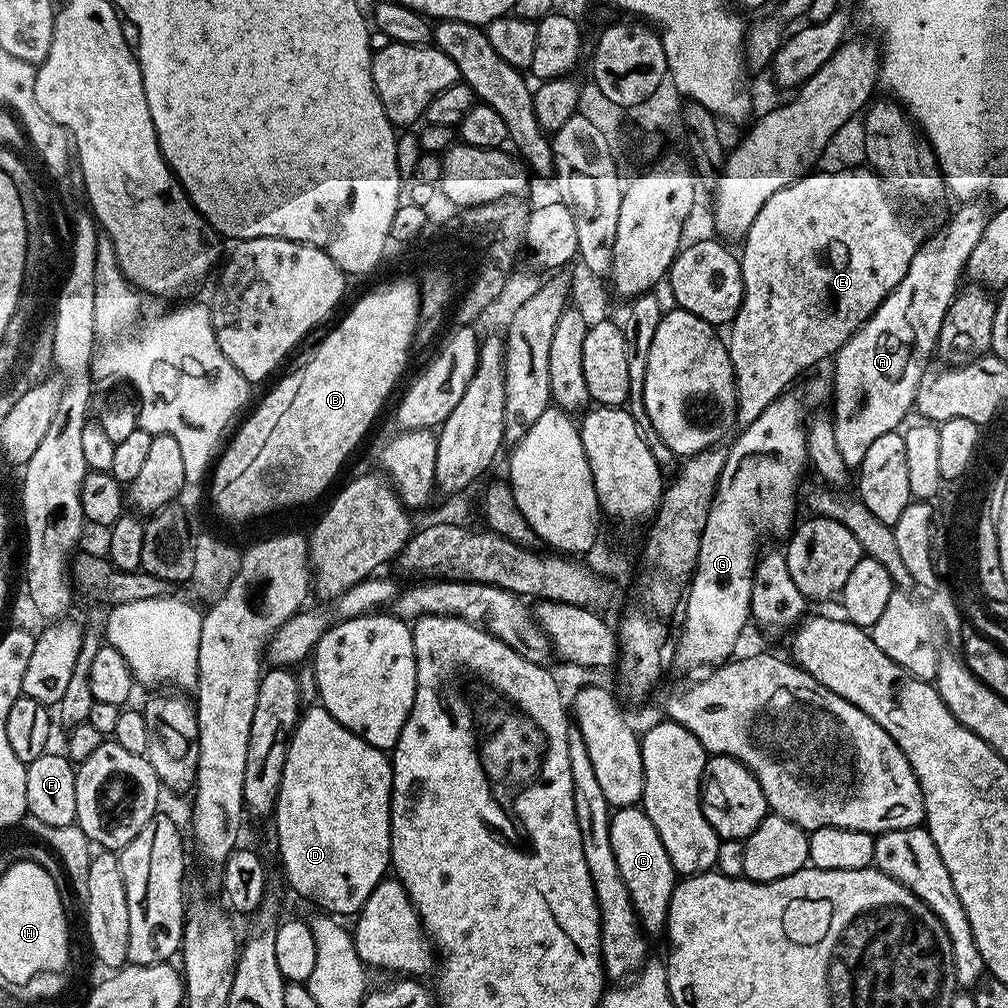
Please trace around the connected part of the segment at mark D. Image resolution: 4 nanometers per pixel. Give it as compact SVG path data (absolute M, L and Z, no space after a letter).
M322 706L305 707L292 731L282 770L282 786L274 813L276 852L290 887L334 916L355 915L392 862L390 850L390 802L392 801L392 762L383 748L367 744L342 726Z

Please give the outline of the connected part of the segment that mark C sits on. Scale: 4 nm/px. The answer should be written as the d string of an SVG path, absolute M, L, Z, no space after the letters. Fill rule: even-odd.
M643 807L617 808L612 812L610 846L614 850L614 862L618 862L618 874L622 882L626 882L626 890L640 920L640 927L648 934L663 933L668 923L670 898L676 889L678 874L670 862L670 854L666 854L666 846L662 846L662 838L658 838L658 830L654 830L654 822L650 822Z

